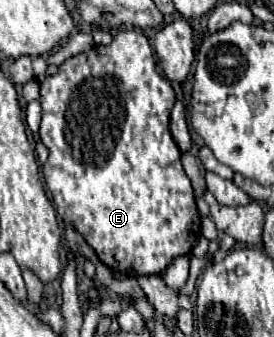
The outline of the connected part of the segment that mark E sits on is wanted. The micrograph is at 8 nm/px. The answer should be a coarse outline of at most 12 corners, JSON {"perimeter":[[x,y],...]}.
{"perimeter":[[139,29],[43,79],[65,223],[113,271],[201,237]]}

